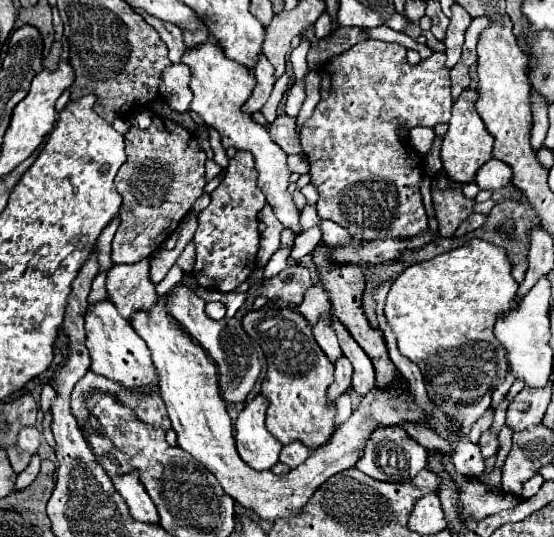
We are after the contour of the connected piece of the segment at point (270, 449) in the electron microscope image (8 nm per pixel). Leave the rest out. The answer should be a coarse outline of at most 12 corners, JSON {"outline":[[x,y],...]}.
{"outline":[[259,394],[235,422],[237,452],[253,470],[271,470],[283,448],[265,428]]}

